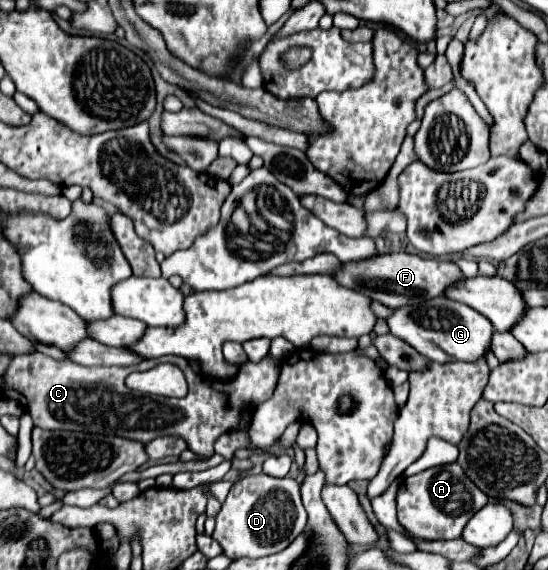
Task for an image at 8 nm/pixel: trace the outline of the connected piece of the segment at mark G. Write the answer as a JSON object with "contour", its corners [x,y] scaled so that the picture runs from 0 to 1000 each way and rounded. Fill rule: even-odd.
{"contour":[[[812,519],[765,530],[761,537],[721,540],[717,551],[706,558],[706,572],[717,589],[754,607],[768,625],[805,639],[827,632],[863,635],[885,625],[885,614],[892,611],[900,589],[900,572],[889,558],[870,551],[870,544],[859,544],[856,537],[827,530]]]}

